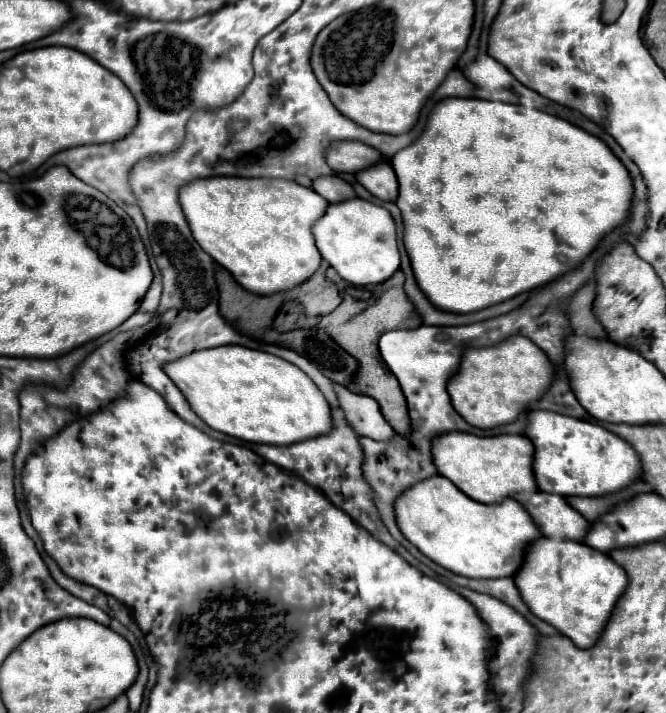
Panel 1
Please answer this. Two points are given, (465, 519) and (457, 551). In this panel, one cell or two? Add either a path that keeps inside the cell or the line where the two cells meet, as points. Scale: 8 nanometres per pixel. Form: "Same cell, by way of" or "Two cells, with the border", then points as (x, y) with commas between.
Same cell, by way of (465, 535)

